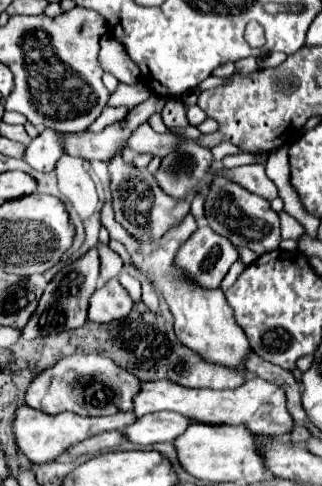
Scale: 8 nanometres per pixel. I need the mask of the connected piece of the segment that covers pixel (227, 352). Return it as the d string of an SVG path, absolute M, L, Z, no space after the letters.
M103 206L101 208L101 224L109 230L111 238L119 240L125 244L125 248L131 254L131 260L135 262L135 266L147 274L153 284L163 292L169 310L175 316L175 334L181 340L181 344L185 344L187 348L191 348L195 354L199 354L205 362L209 364L217 364L217 366L225 366L225 368L233 368L233 370L245 370L245 358L251 354L251 346L245 338L245 332L237 326L233 312L229 310L227 302L225 302L225 294L221 288L217 290L201 290L199 286L195 286L193 282L189 282L185 278L185 274L181 270L177 270L173 266L173 258L175 252L179 250L179 246L197 230L197 222L193 218L193 214L189 214L179 226L171 228L161 240L153 240L149 244L139 244L133 236L129 236L113 218L113 208L111 206Z

